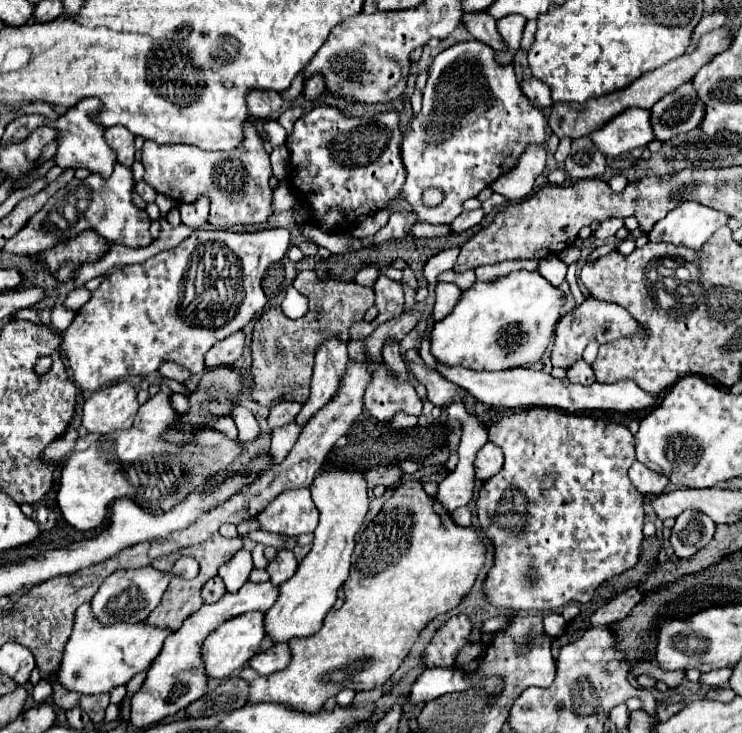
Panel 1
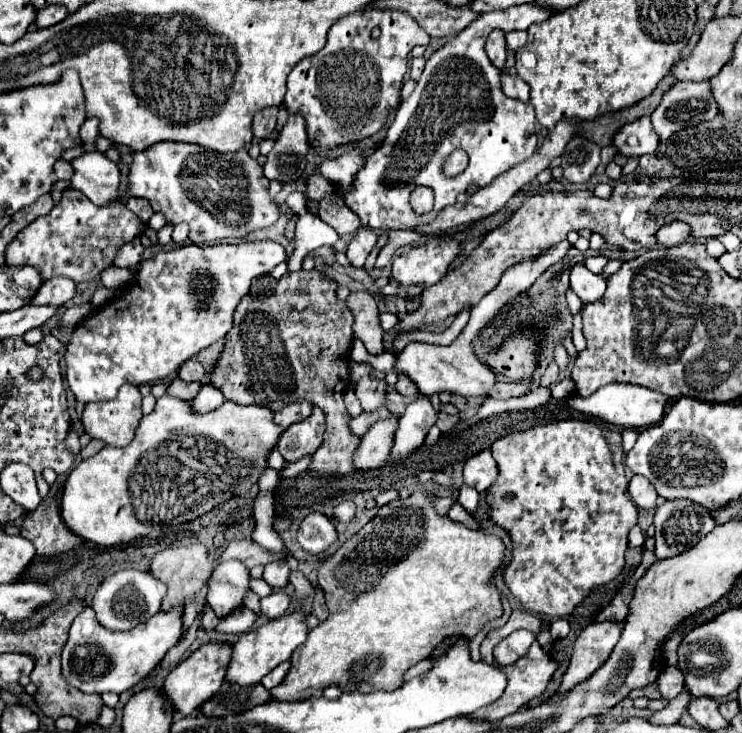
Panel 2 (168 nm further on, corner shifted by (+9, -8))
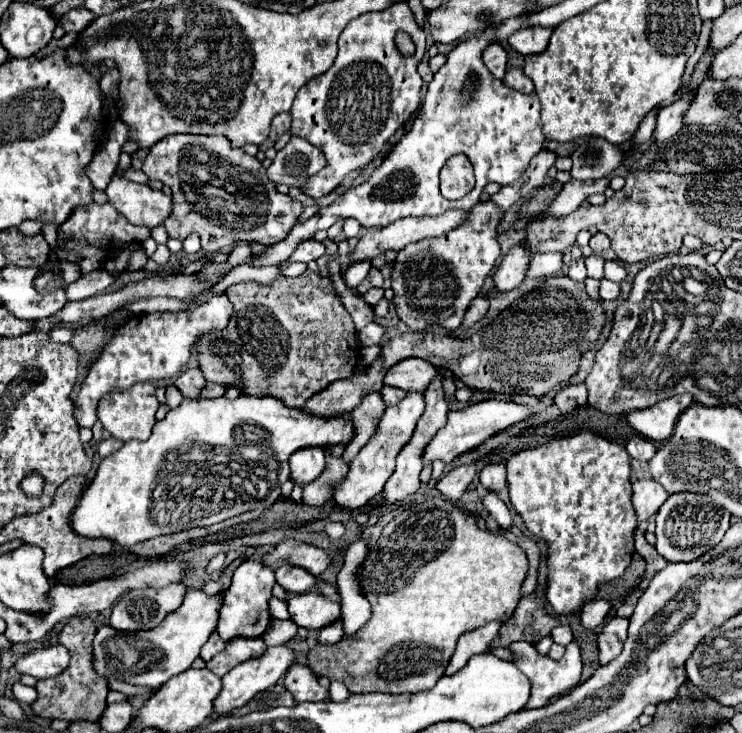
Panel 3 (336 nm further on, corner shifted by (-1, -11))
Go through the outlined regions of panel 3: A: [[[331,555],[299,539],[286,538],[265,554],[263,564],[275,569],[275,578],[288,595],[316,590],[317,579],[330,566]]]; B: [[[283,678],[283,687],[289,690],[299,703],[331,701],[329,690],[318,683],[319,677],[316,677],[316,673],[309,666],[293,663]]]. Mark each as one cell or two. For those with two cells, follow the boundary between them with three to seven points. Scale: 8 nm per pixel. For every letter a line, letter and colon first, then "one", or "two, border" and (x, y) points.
A: two, border (275, 569), (286, 563), (298, 564), (317, 578)
B: one

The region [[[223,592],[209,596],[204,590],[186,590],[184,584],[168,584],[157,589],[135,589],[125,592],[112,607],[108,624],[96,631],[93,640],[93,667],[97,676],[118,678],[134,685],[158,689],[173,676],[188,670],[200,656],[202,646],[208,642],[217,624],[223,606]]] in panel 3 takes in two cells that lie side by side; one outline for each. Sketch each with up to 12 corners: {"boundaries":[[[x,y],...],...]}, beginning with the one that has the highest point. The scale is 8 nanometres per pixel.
{"boundaries":[[[184,584],[125,592],[108,625],[156,628],[180,608]],[[187,591],[151,630],[108,624],[93,640],[105,679],[161,688],[217,631],[223,592]]]}

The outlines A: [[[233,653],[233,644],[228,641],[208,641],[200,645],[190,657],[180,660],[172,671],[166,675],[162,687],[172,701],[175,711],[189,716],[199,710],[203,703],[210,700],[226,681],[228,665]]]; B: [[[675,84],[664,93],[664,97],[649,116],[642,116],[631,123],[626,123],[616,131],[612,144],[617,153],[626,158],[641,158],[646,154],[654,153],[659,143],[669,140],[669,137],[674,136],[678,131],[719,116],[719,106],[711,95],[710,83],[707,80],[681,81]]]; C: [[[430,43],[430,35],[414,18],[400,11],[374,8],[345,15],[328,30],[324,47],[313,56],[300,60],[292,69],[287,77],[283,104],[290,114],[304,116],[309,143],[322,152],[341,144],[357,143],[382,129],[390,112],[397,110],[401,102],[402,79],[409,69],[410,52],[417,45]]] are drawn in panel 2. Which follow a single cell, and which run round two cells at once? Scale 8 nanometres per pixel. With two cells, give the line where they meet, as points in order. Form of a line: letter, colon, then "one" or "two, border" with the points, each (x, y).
A: one
B: two, border (649, 115), (651, 127), (660, 142)
C: one

